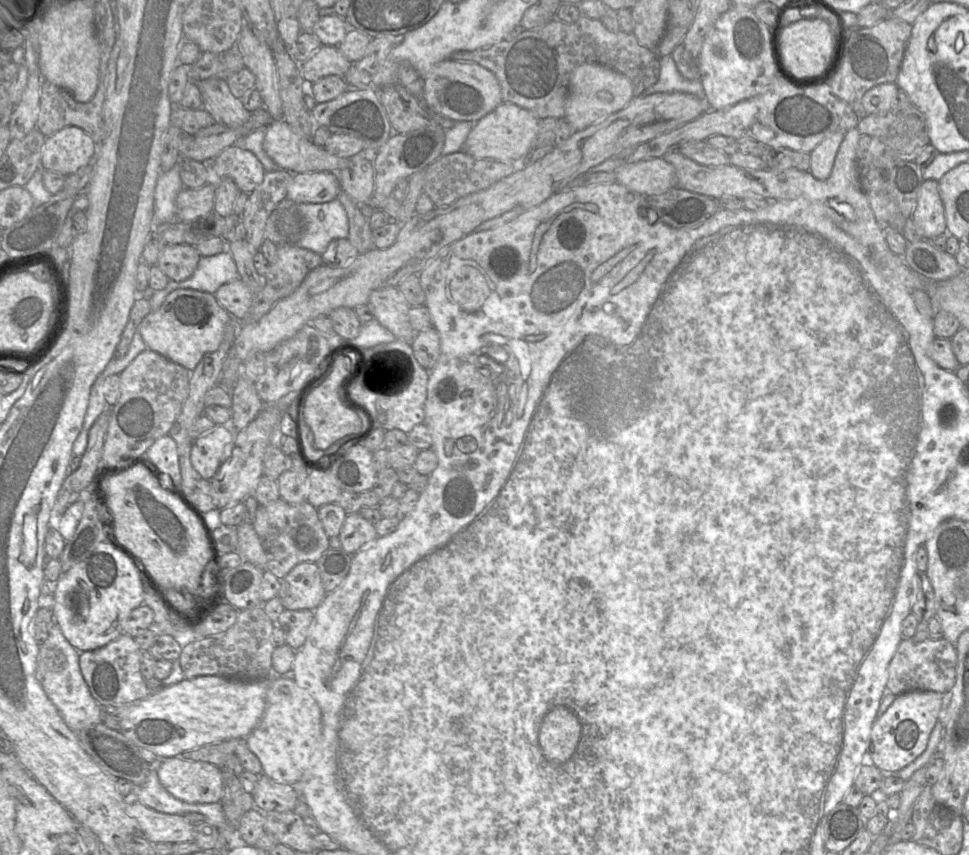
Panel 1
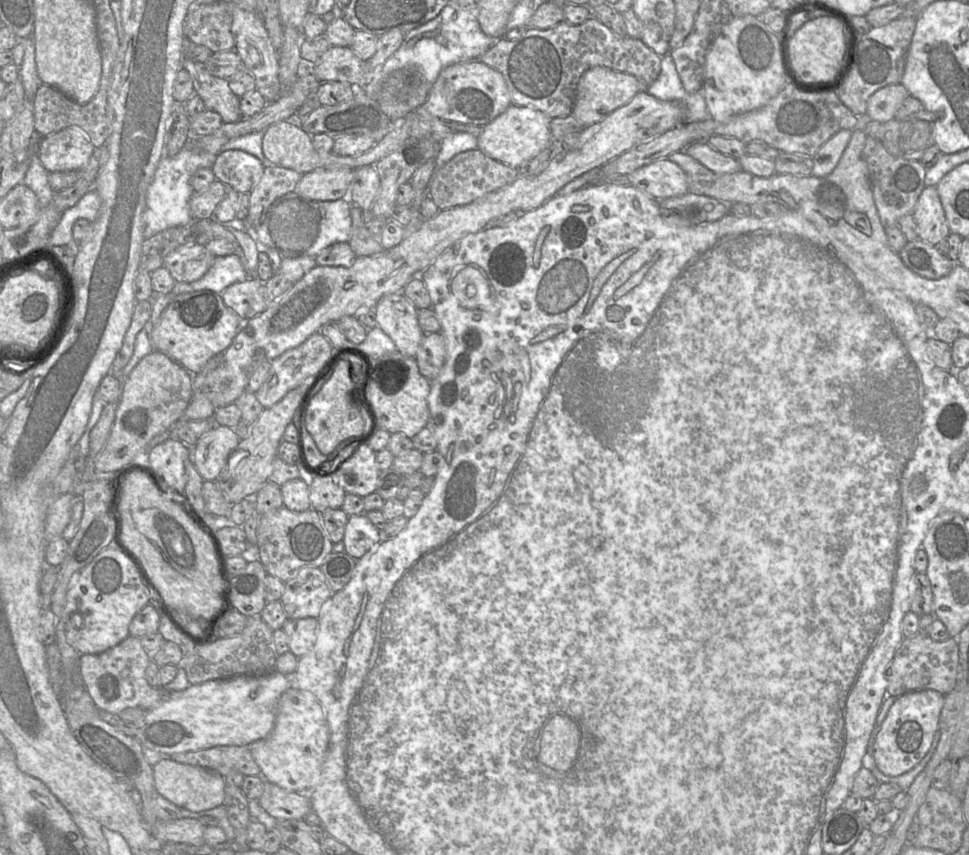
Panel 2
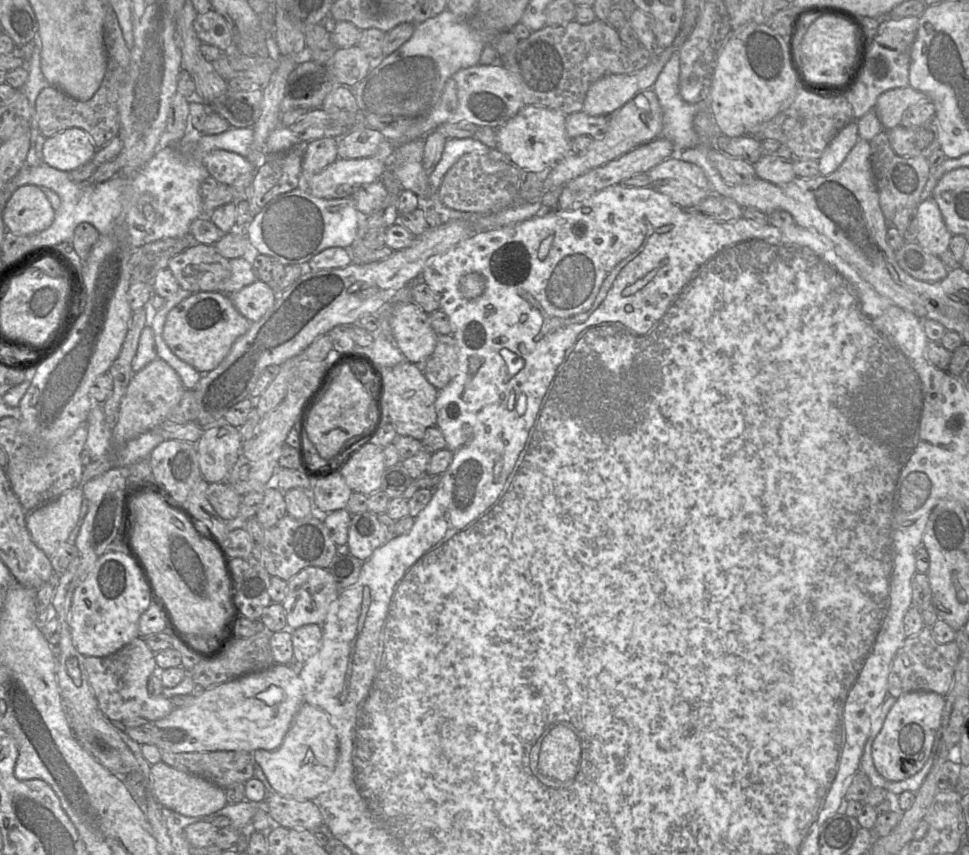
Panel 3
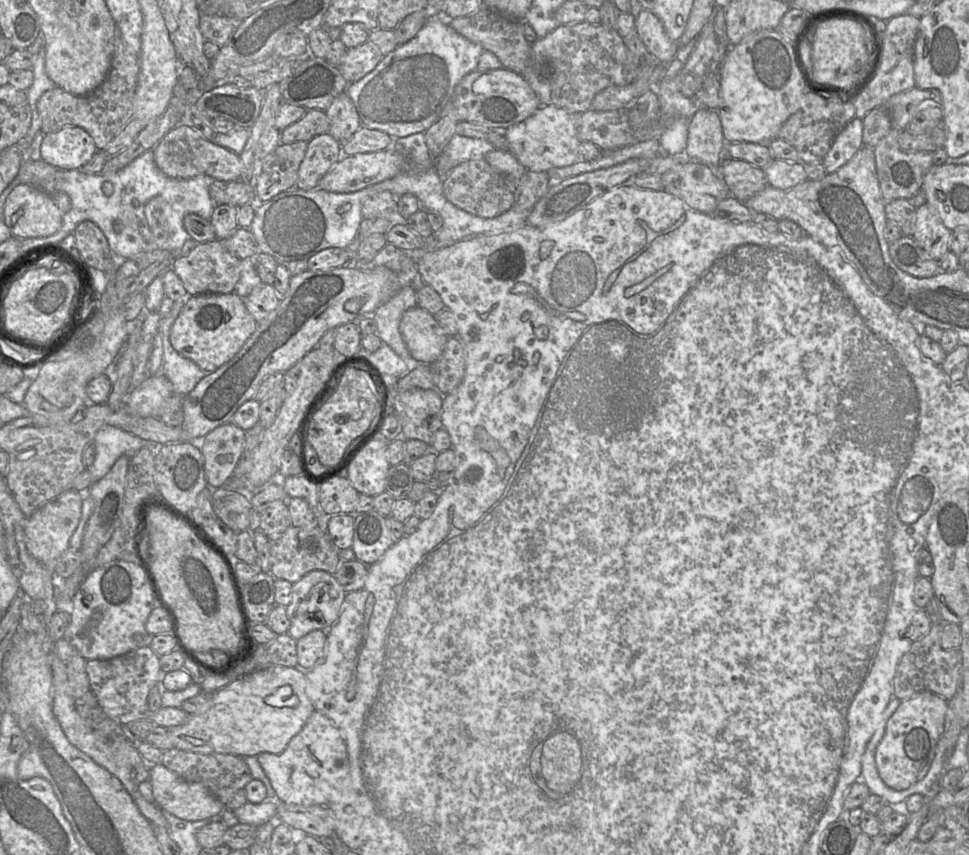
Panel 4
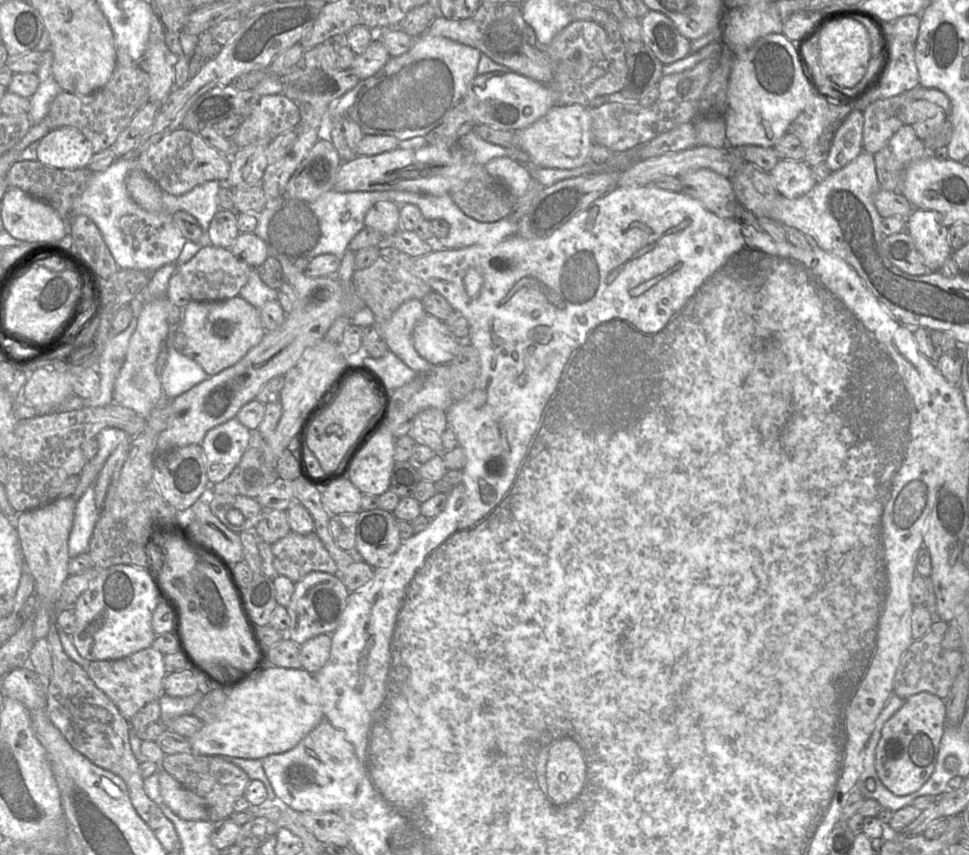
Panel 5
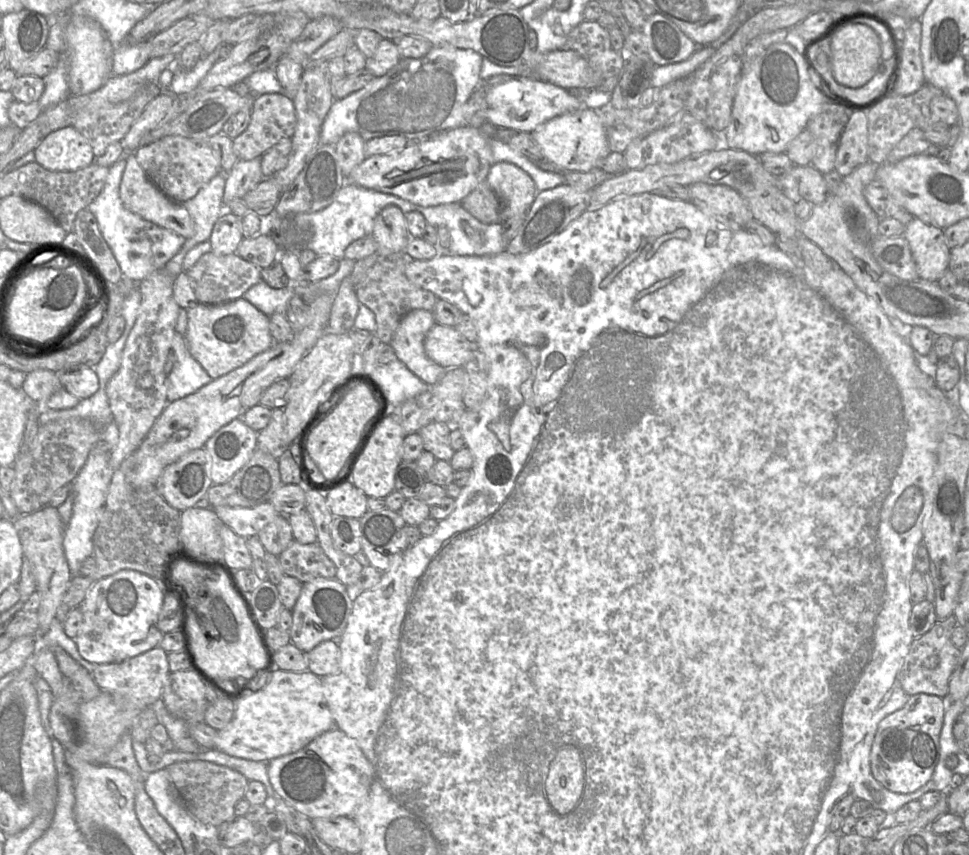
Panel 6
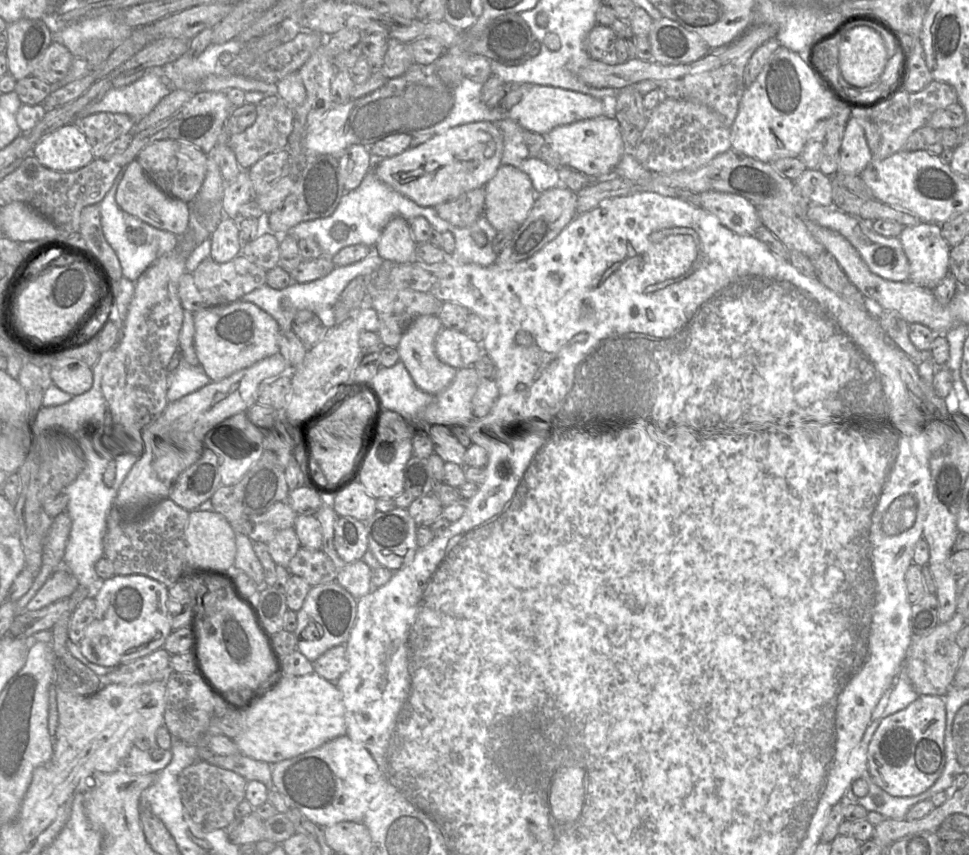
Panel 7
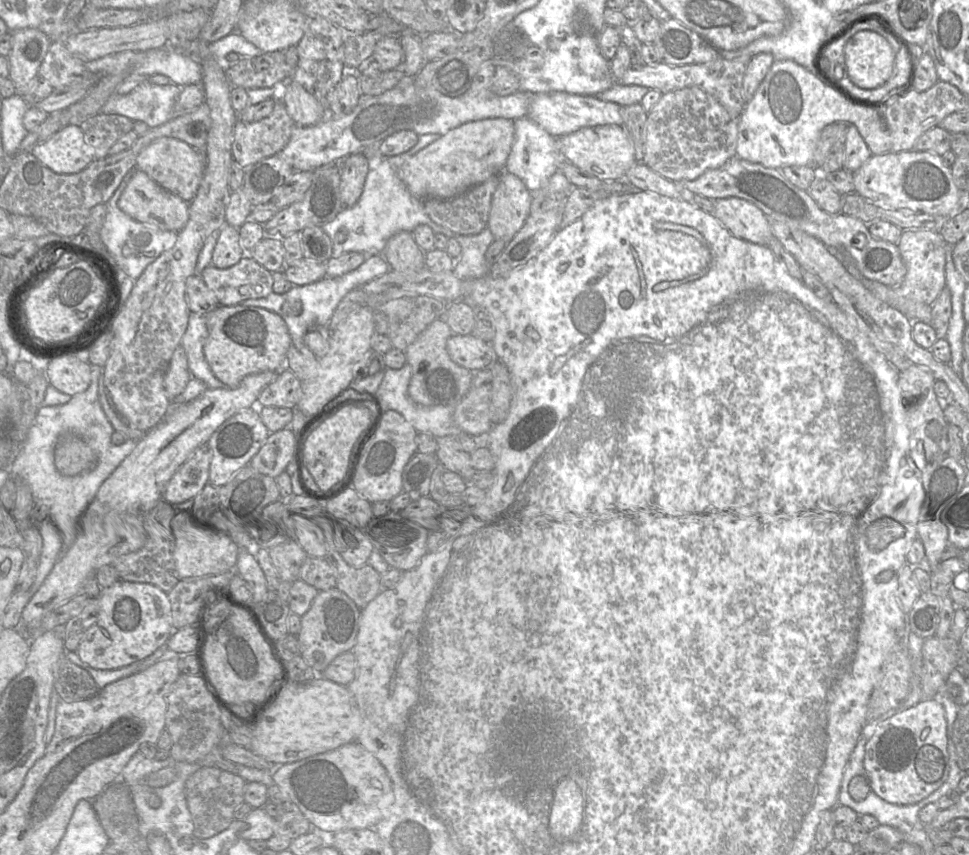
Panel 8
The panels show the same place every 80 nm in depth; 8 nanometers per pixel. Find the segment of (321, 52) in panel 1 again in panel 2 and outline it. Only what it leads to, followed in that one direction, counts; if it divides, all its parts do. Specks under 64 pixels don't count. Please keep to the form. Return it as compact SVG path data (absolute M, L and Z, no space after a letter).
M331 46L311 71L320 83L339 81L350 84L353 92L362 91L364 62L348 46Z

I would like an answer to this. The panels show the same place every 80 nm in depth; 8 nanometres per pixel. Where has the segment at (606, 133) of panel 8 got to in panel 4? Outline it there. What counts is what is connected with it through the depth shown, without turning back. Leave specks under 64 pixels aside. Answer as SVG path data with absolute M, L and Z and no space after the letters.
M555 105L540 106L524 121L505 129L509 151L531 172L543 172L553 168L571 166L579 162L579 145L577 117Z

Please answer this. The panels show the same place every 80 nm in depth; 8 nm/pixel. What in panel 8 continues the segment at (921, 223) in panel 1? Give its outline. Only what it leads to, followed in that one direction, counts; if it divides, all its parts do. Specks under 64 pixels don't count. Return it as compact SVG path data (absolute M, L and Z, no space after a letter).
M905 230L898 242L906 275L901 282L902 296L932 306L942 289L946 287L945 264L947 243L940 232L929 230Z

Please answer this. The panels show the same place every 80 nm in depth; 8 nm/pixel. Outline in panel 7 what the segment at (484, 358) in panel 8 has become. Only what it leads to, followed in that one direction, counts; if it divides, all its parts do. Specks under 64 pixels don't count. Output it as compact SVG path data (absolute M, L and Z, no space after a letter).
M443 328L434 343L438 359L455 368L473 366L485 353L482 343L470 338L464 331Z

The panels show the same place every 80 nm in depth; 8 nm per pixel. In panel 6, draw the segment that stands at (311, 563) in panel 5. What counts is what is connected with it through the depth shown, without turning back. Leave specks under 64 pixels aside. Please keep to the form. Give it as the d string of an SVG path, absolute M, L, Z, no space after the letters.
M294 540L280 555L278 555L278 559L284 574L297 578L303 584L316 578L336 578L336 566L325 554L318 542L302 544Z

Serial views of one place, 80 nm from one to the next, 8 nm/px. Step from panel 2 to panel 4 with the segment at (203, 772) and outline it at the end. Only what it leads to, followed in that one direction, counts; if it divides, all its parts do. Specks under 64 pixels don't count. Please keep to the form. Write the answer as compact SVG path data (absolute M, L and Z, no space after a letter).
M162 763L150 765L149 780L155 803L180 819L216 819L225 809L202 783L188 782Z

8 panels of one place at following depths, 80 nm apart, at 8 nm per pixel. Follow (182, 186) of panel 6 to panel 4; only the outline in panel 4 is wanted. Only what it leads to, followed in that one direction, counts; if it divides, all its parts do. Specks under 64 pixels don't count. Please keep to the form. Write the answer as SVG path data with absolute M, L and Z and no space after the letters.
M181 122L166 133L152 151L156 166L170 178L188 179L208 175L216 180L230 182L239 180L243 172L239 155L205 139L186 122Z

